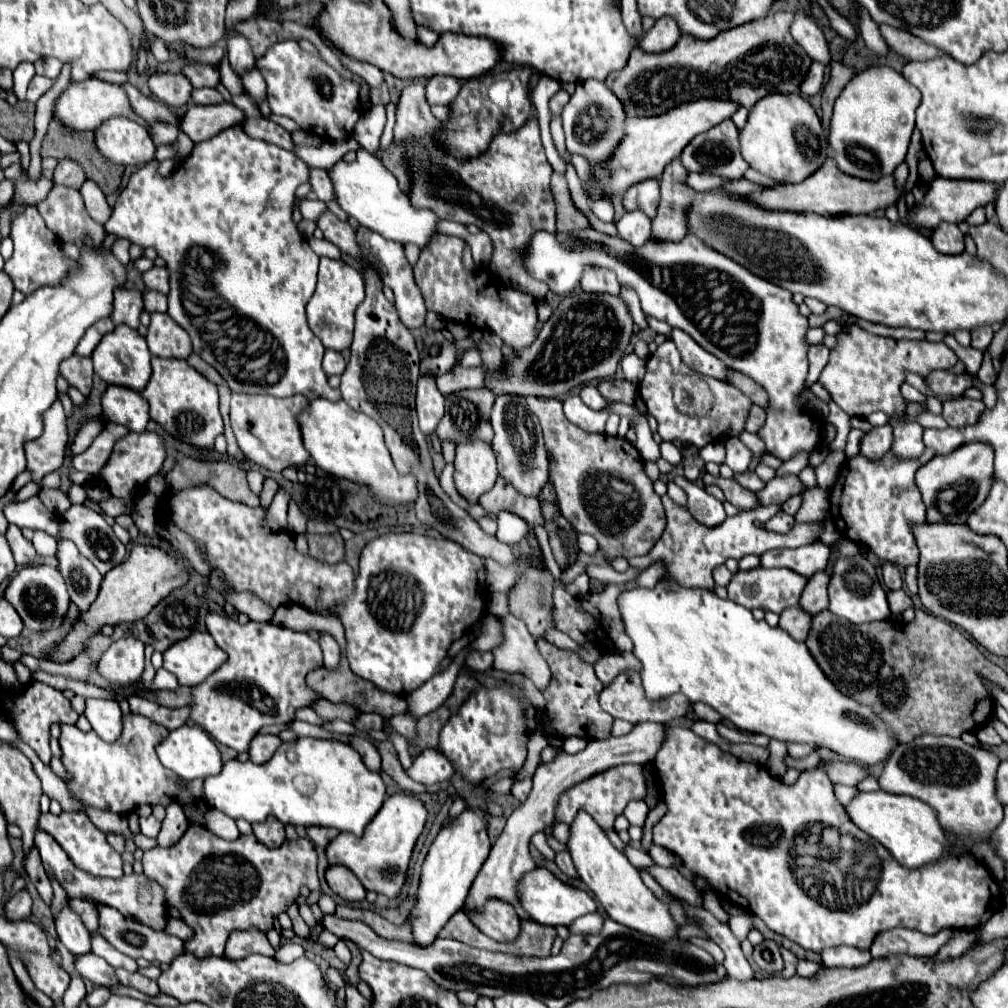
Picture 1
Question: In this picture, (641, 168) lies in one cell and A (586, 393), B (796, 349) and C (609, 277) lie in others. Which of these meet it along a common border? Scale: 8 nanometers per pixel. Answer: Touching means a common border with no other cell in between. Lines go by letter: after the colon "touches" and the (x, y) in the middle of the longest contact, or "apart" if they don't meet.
A: apart
B: apart
C: apart

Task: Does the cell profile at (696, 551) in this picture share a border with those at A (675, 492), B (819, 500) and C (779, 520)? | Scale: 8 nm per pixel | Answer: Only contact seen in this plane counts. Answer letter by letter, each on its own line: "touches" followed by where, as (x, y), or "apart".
A: touches (675, 502)
B: touches (809, 522)
C: touches (779, 532)

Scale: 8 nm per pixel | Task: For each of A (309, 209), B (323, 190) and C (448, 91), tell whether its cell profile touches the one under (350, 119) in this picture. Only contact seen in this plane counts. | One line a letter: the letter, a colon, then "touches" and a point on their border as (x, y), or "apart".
A: apart
B: apart
C: apart

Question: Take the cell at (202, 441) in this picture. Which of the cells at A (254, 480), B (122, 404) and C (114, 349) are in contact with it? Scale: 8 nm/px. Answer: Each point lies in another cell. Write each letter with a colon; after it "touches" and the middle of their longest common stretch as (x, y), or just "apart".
A: apart
B: touches (147, 403)
C: touches (150, 375)

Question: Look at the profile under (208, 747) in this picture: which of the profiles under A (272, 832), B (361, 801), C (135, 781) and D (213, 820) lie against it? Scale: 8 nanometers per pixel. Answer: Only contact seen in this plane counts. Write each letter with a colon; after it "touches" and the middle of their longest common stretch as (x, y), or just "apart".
A: apart
B: touches (216, 773)
C: touches (163, 764)
D: apart

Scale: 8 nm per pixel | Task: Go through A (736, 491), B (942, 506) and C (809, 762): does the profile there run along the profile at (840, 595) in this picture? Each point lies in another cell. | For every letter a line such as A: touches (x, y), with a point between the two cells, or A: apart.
A: apart
B: apart
C: apart

